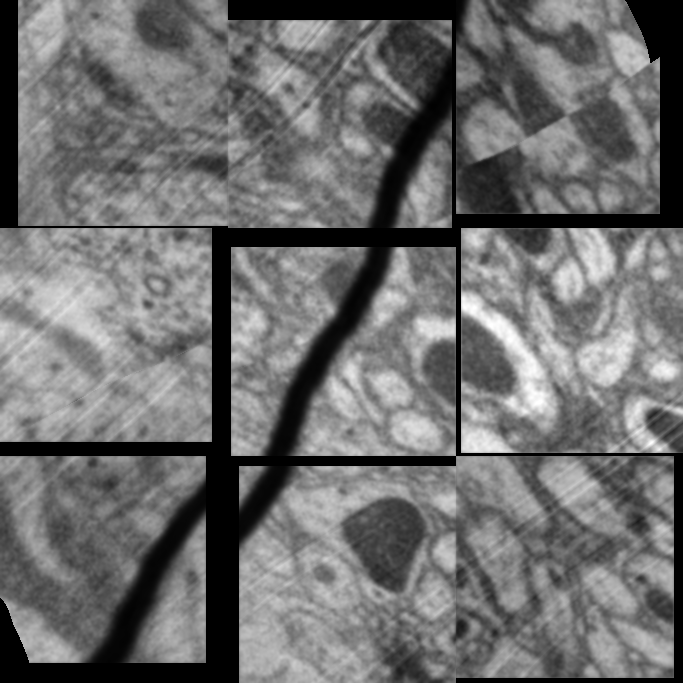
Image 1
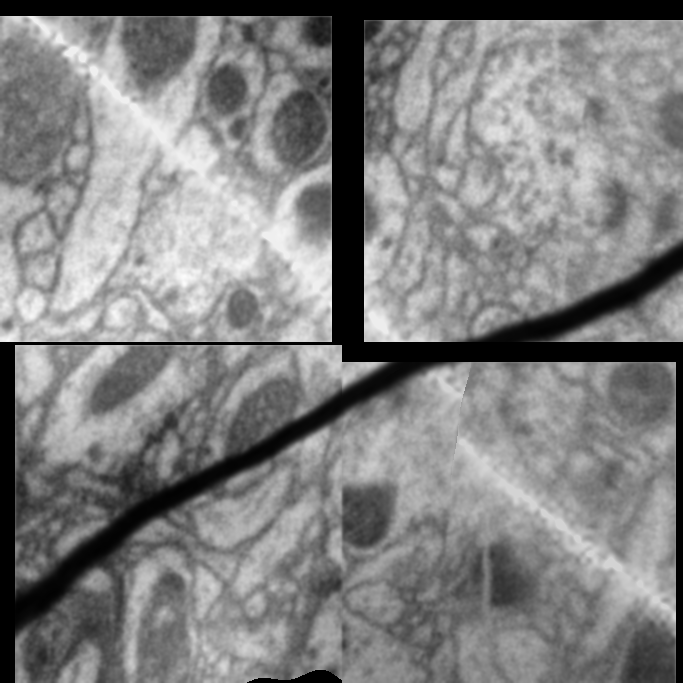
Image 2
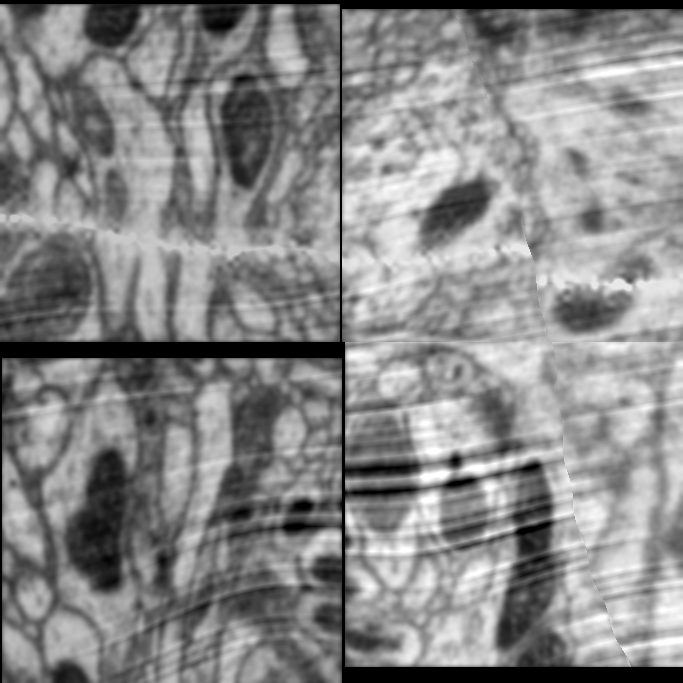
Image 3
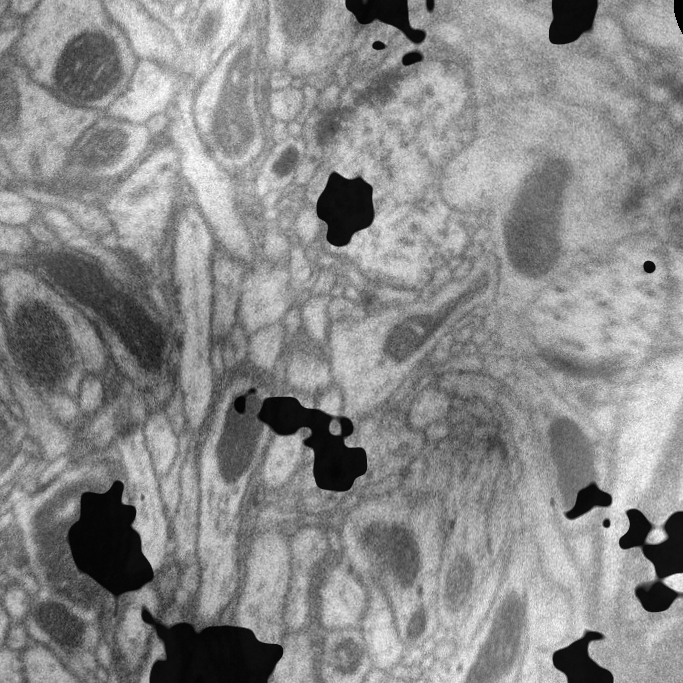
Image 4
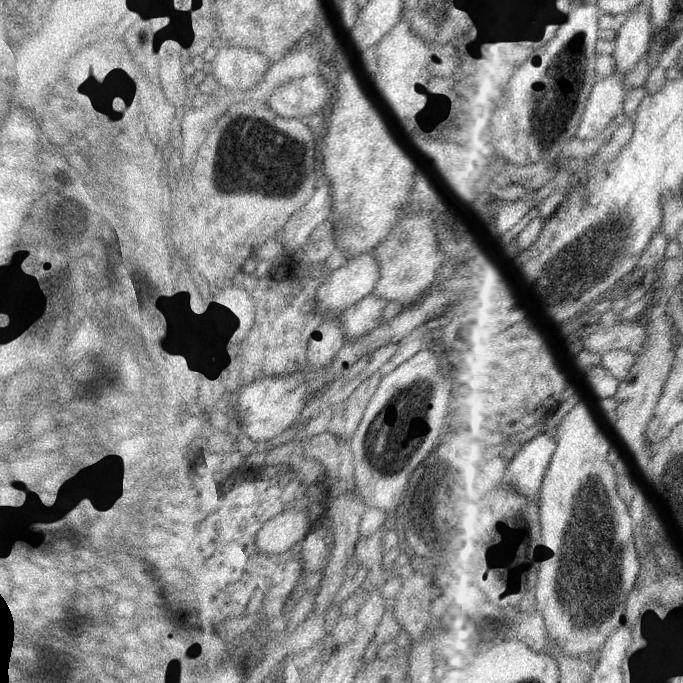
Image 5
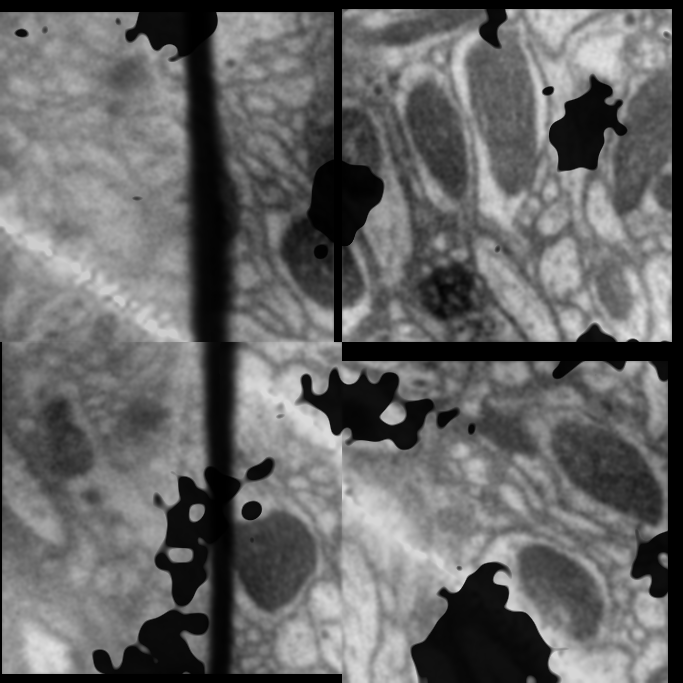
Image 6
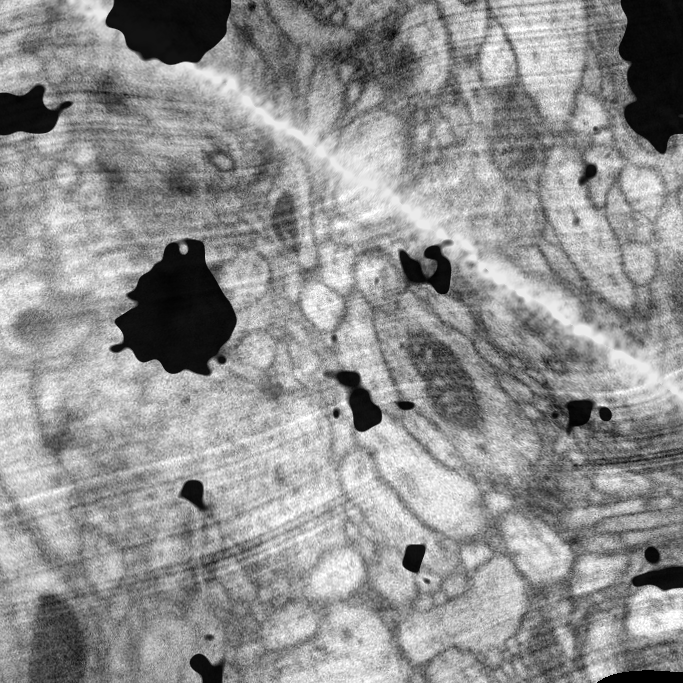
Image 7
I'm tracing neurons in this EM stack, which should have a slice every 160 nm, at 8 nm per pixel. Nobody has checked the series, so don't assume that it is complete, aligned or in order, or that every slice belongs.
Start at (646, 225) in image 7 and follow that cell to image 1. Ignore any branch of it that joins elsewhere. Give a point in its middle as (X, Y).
(581, 197)

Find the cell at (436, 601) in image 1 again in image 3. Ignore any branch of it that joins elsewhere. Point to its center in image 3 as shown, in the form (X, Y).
(380, 450)

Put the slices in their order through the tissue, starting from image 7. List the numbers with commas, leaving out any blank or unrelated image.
7, 2, 5, 6, 1, 4, 3

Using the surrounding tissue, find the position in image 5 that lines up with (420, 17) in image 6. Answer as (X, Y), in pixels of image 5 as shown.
(522, 634)

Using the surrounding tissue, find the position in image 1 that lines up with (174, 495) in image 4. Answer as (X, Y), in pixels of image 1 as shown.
(590, 371)

